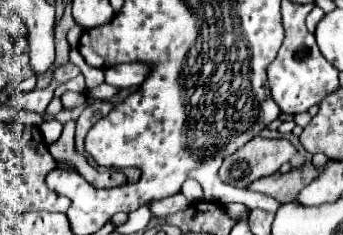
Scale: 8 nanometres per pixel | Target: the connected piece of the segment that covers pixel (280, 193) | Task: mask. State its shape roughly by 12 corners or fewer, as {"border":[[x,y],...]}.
{"border":[[308,161],[300,169],[258,179],[247,188],[280,203],[298,191],[318,171]]}

